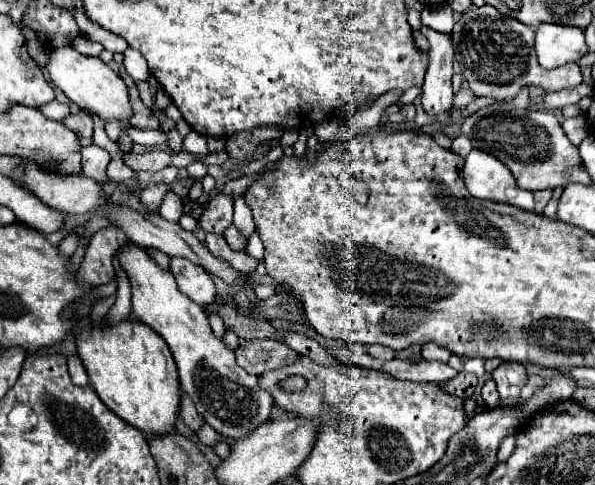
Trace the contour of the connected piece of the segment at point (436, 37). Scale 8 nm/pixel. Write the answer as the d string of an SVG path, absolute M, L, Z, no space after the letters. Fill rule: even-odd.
M422 27L422 33L430 41L430 65L426 71L426 79L422 85L422 107L428 115L432 115L442 127L452 125L450 113L452 113L452 61L454 61L454 49L450 35L438 33L430 27Z

